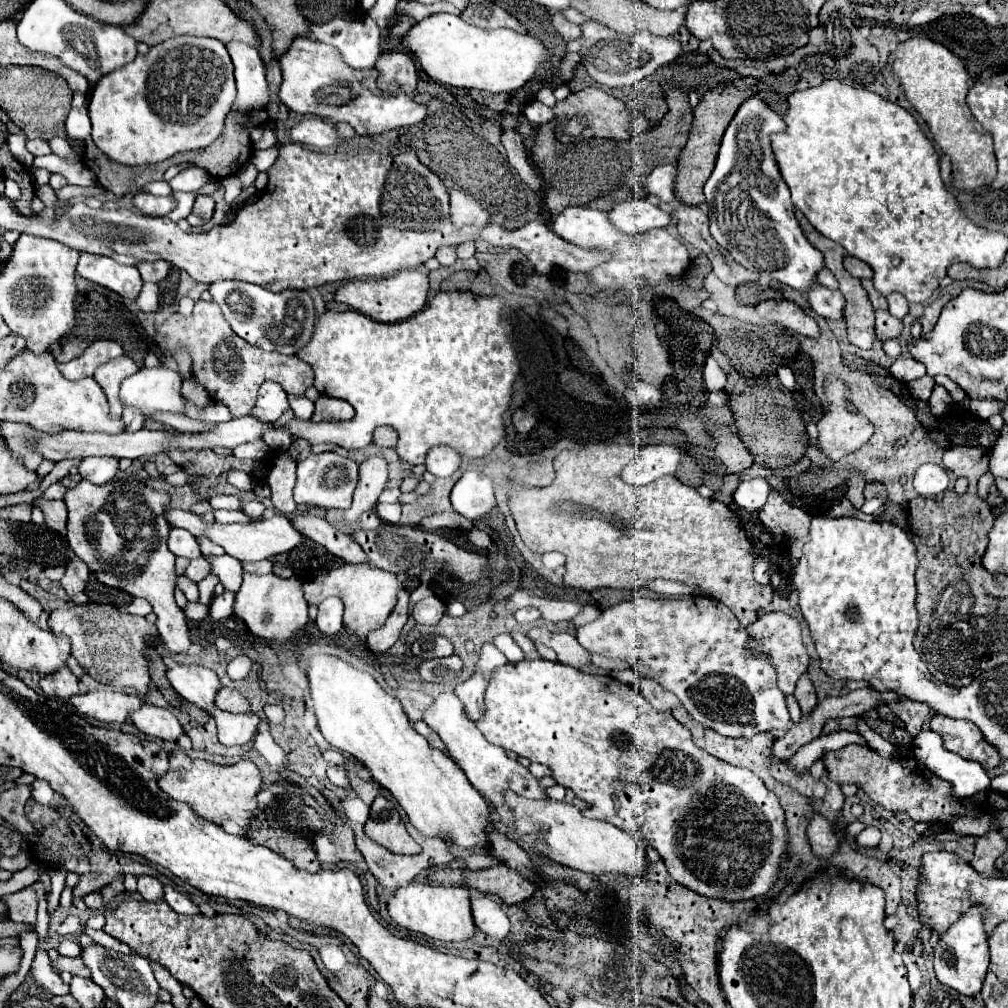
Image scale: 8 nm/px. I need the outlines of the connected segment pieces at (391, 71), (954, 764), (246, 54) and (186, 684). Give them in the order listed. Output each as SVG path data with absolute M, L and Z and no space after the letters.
M388 51L382 53L376 69L380 71L378 87L390 93L396 93L396 89L402 89L404 93L416 91L418 81L418 67L412 55L404 51Z
M932 729L920 731L914 737L914 757L934 775L950 781L952 793L960 799L990 787L990 777L982 765L976 761L966 761L960 755L944 749L944 739Z
M236 41L228 43L226 47L234 63L236 87L238 87L238 95L230 111L250 113L262 109L264 105L268 105L270 89L264 75L264 63L258 51L246 43L236 43Z
M198 663L174 665L168 669L168 681L186 701L198 705L210 715L218 709L214 705L214 697L222 685L212 669L206 669Z

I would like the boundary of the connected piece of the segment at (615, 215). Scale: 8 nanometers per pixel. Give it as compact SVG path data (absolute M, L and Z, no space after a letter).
M646 199L618 203L608 217L620 231L630 235L640 235L656 227L668 227L672 223L672 217L666 211L650 205Z

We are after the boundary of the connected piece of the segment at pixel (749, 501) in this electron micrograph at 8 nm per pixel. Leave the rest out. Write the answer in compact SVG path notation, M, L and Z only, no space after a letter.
M756 477L756 479L750 479L750 481L742 481L734 493L734 501L738 503L738 507L742 509L748 509L748 511L758 511L768 493L770 493L770 483L762 477Z

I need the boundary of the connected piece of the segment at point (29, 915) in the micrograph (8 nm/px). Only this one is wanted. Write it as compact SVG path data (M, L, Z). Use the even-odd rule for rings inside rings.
M34 883L34 885L26 887L26 889L22 889L22 891L14 893L14 895L2 897L8 903L8 917L12 917L12 921L30 923L35 927L40 895L46 895L44 883Z

